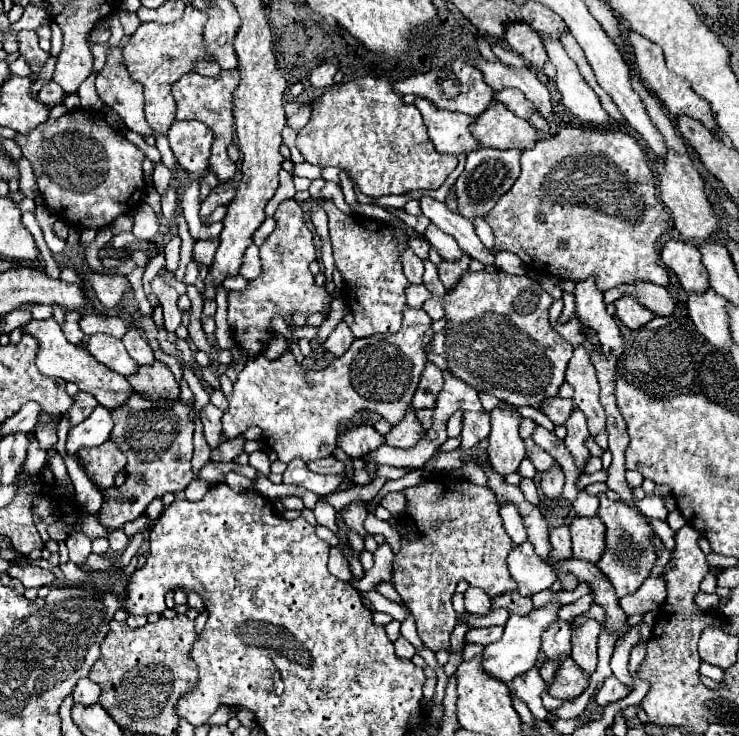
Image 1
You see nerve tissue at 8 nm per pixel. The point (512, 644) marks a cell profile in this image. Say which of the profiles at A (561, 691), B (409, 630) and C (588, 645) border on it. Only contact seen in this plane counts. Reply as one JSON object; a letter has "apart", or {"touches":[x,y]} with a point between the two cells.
{"A":"apart","B":"apart","C":"apart"}

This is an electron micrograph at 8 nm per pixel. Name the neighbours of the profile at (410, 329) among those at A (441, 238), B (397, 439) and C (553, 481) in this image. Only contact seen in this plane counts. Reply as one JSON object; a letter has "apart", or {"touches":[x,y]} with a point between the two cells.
{"A":"apart","B":{"touches":[401,418]},"C":"apart"}

